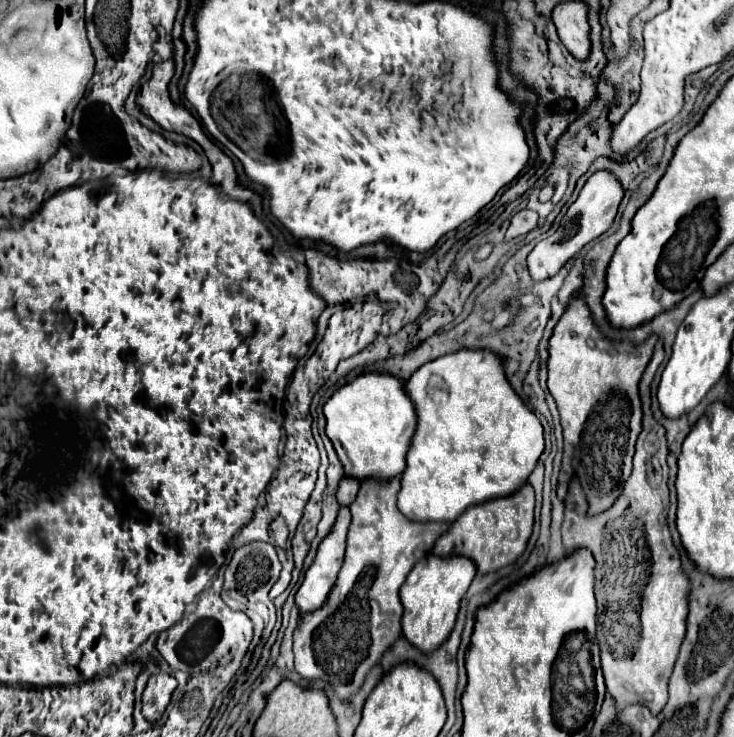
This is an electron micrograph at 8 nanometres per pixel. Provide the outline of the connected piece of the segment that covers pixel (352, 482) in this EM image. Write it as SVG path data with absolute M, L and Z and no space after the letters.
M344 477L342 481L340 481L340 487L338 487L338 493L336 493L336 497L338 497L338 501L340 501L340 505L344 505L344 507L348 507L354 499L356 499L356 493L358 493L358 487L360 487L360 481L356 479L356 477Z

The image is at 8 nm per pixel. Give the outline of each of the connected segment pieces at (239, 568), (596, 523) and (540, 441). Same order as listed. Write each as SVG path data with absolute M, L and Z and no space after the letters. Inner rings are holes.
M250 543L244 545L240 549L236 549L228 569L226 569L226 579L224 579L224 589L222 589L222 599L226 601L228 607L246 613L252 623L254 623L254 637L252 637L252 647L256 647L262 639L264 627L270 621L272 615L272 601L268 597L268 591L272 587L272 583L276 583L280 575L280 561L276 557L276 549L270 543Z
M658 339L654 347L654 355L642 375L640 381L640 397L642 397L642 433L636 441L636 453L634 453L634 469L628 481L624 483L624 489L616 503L598 513L588 515L588 501L580 487L580 481L576 475L572 477L568 485L566 495L566 509L564 509L564 521L562 521L562 543L566 553L572 553L578 547L588 547L596 559L596 599L598 599L598 643L602 651L602 673L606 681L606 689L616 699L616 707L624 709L628 703L644 703L650 707L654 715L658 715L666 701L668 701L668 679L672 675L672 667L678 657L680 643L686 635L686 617L688 617L688 593L690 593L690 581L688 575L682 571L680 553L672 543L670 529L666 525L668 515L668 485L666 485L666 439L664 439L664 427L654 419L652 403L650 403L650 383L664 359L664 347L662 339ZM646 447L658 447L654 453L650 453Z
M460 349L458 353L450 353L444 355L440 359L434 359L432 363L426 363L424 367L420 367L408 381L406 381L406 391L414 401L416 407L416 415L418 415L418 429L412 437L412 445L406 457L406 469L402 473L402 489L398 493L398 509L414 521L454 521L466 507L476 505L476 503L484 503L488 499L494 497L504 497L510 495L510 491L520 489L528 475L534 471L538 457L544 451L544 435L542 435L542 423L538 421L538 417L526 407L526 403L520 399L520 395L512 389L512 385L506 379L504 373L504 359L500 355L496 355L490 349Z

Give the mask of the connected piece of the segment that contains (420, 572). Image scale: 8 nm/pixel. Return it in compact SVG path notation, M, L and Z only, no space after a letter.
M426 555L414 565L400 587L400 599L404 605L402 631L414 647L420 651L434 651L440 647L440 643L444 643L444 639L448 639L460 609L460 599L464 597L474 575L476 565L464 555L450 555L446 559L438 555Z

